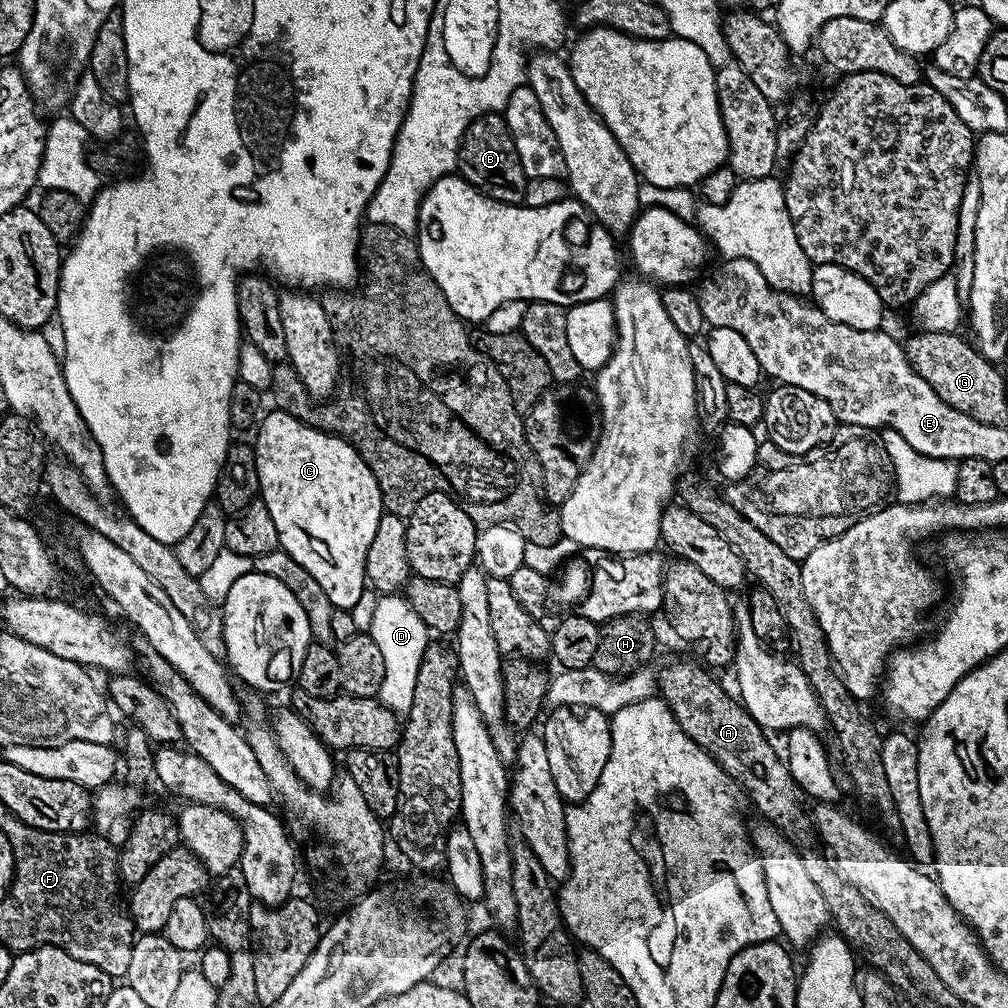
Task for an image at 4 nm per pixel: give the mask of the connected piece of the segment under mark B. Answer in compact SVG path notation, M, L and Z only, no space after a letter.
M487 112L470 122L464 137L460 139L456 167L459 175L483 196L503 204L519 204L523 201L529 178L522 170L522 162L518 162L518 150L503 115Z

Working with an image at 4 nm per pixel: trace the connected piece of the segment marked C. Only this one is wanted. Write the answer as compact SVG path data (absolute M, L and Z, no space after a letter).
M272 410L266 416L259 421L254 439L260 483L259 499L266 502L266 510L270 510L270 518L274 518L280 548L288 552L290 558L298 562L298 566L306 566L306 570L310 570L318 586L326 590L326 598L330 598L333 608L355 609L355 604L363 598L366 589L366 550L385 513L378 482L370 466L362 462L358 450L354 450L354 446L342 438L306 426L298 418L279 410Z

